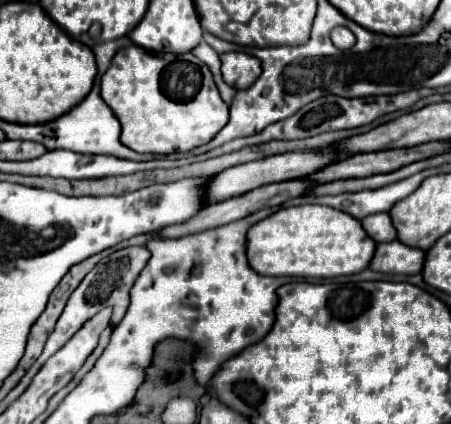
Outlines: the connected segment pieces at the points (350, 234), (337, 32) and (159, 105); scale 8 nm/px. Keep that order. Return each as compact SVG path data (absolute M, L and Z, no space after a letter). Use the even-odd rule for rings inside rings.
M299 205L281 209L249 229L247 259L261 275L331 279L367 269L369 259L373 259L375 245L377 243L361 231L361 221L353 219L353 215L327 205Z
M335 27L331 31L331 41L337 49L349 49L355 45L355 35L345 27Z
M137 45L123 47L115 53L111 67L101 77L101 97L121 121L121 143L137 153L167 155L175 151L191 151L209 143L229 121L229 105L221 99L211 71L191 53L151 53Z

